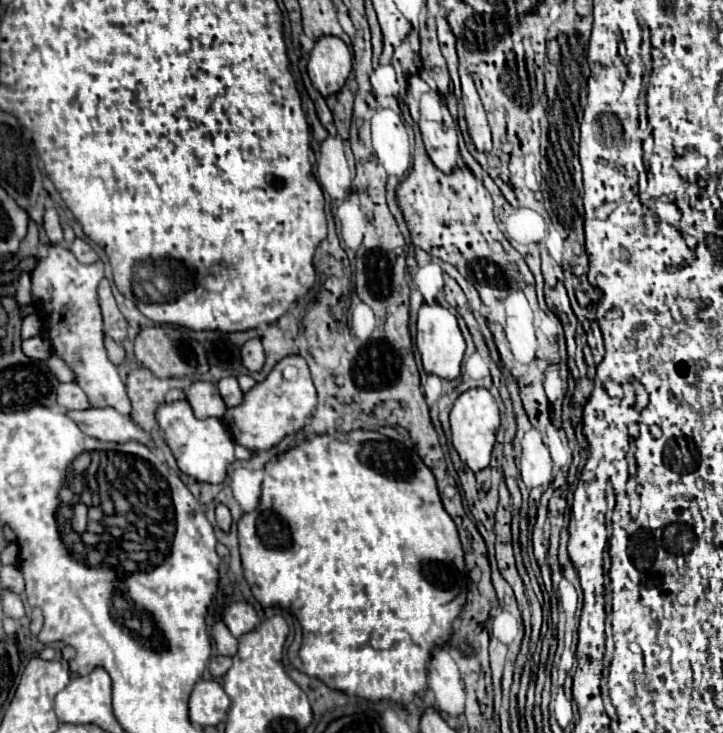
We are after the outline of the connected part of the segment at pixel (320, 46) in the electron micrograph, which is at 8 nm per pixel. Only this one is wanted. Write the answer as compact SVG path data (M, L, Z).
M321 37L315 43L307 65L313 87L323 97L339 93L351 73L351 63L353 55L339 37Z

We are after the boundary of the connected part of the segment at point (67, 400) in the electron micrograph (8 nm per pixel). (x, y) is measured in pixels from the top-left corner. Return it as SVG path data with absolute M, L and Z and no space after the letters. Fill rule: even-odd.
M61 383L57 389L57 405L63 411L71 411L71 409L89 409L89 401L87 395L83 393L83 389L77 383Z

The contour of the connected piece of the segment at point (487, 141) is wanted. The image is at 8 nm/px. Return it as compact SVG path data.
M465 67L459 69L461 75L461 87L463 87L463 105L465 105L465 119L469 125L469 135L475 143L475 147L483 153L491 151L491 131L487 125L487 117L483 111L483 105L479 101L475 83Z

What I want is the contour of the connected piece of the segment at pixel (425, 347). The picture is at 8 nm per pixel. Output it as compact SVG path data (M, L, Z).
M423 305L419 309L419 319L417 319L417 351L421 353L421 361L423 361L423 369L427 373L433 373L441 379L457 379L459 371L461 371L461 361L463 361L463 353L465 353L465 339L461 335L461 329L457 325L457 317L447 311L441 305Z

